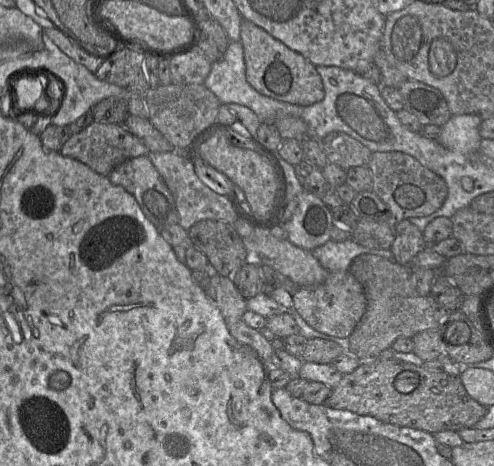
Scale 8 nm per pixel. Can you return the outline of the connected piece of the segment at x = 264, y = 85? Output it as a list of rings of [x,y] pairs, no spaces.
[[[248,20],[242,21],[240,42],[244,50],[246,79],[258,93],[298,106],[311,106],[323,100],[322,79],[316,66],[307,58]]]

